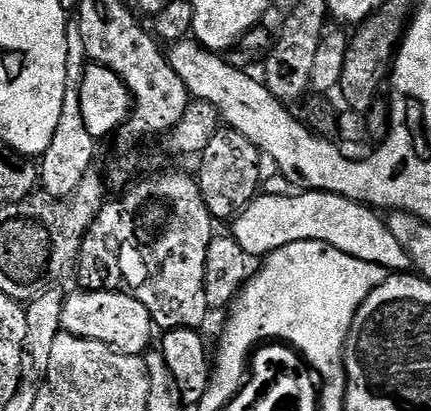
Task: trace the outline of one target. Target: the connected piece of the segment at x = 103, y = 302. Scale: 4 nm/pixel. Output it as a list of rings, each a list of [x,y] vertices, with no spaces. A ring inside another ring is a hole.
[[[78,290],[78,295],[70,294],[63,307],[62,332],[78,335],[81,339],[97,340],[106,343],[123,355],[144,356],[154,346],[155,324],[153,312],[133,295],[123,291]]]

